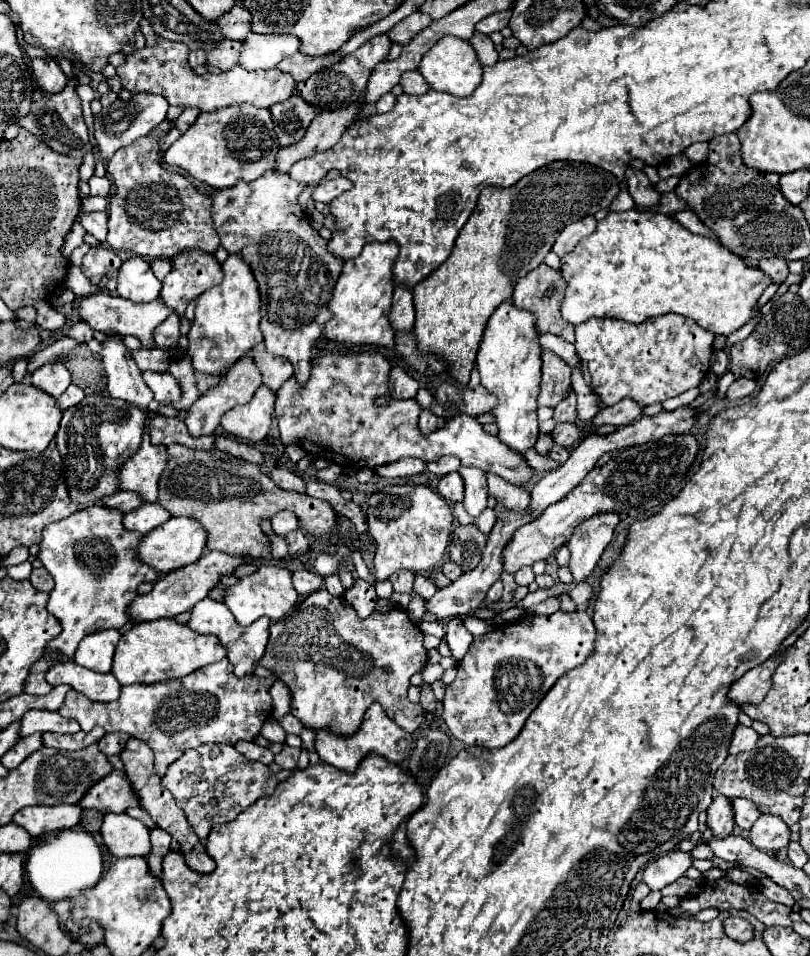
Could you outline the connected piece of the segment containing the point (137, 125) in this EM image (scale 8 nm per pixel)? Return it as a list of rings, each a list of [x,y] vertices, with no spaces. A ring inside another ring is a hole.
[[[137,93],[129,101],[113,101],[107,109],[103,109],[99,115],[95,115],[95,139],[101,155],[109,159],[117,149],[131,145],[139,137],[147,135],[153,131],[159,123],[165,121],[167,117],[169,103],[161,95],[151,95],[151,93]]]

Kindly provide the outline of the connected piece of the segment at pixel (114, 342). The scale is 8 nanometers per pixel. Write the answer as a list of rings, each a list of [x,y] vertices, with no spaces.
[[[111,335],[111,339],[103,343],[101,359],[107,373],[109,395],[133,403],[139,409],[147,409],[153,401],[153,393],[149,393],[149,387],[145,385],[141,371],[127,353],[127,347],[119,341],[119,335]]]

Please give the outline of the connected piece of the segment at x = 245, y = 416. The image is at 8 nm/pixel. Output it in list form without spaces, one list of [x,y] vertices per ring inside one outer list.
[[[261,385],[247,405],[233,407],[223,415],[221,427],[231,435],[261,441],[269,433],[273,419],[273,405],[275,405],[275,393],[267,385]]]

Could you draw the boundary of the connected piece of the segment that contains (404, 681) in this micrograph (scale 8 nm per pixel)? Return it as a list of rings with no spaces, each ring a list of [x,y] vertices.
[[[319,589],[295,605],[281,621],[271,625],[261,665],[273,671],[291,689],[291,713],[299,717],[305,727],[315,731],[331,727],[333,733],[355,733],[373,701],[379,701],[385,713],[405,731],[413,733],[421,727],[425,711],[419,703],[411,703],[407,699],[407,689],[409,677],[423,671],[427,665],[427,651],[423,647],[423,631],[409,619],[407,611],[399,607],[393,607],[387,613],[373,611],[369,617],[361,619],[357,617],[353,605],[349,605],[343,597],[335,597],[327,589]]]

